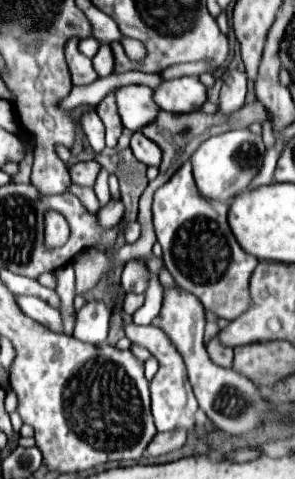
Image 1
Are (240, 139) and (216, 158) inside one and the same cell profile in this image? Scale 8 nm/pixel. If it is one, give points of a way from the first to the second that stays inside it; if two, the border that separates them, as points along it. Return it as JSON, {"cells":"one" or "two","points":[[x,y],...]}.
{"cells":"one","points":[[227,148]]}

